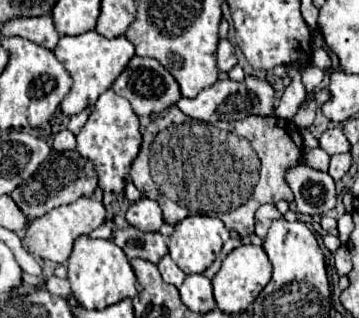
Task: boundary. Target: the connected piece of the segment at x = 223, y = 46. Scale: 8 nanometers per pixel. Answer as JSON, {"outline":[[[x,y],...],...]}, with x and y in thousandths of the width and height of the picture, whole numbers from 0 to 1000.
{"outline":[[[610,126],[610,157],[604,157],[604,214],[610,214],[616,226],[632,233],[655,201],[660,201],[655,151],[643,145],[638,126]]]}

